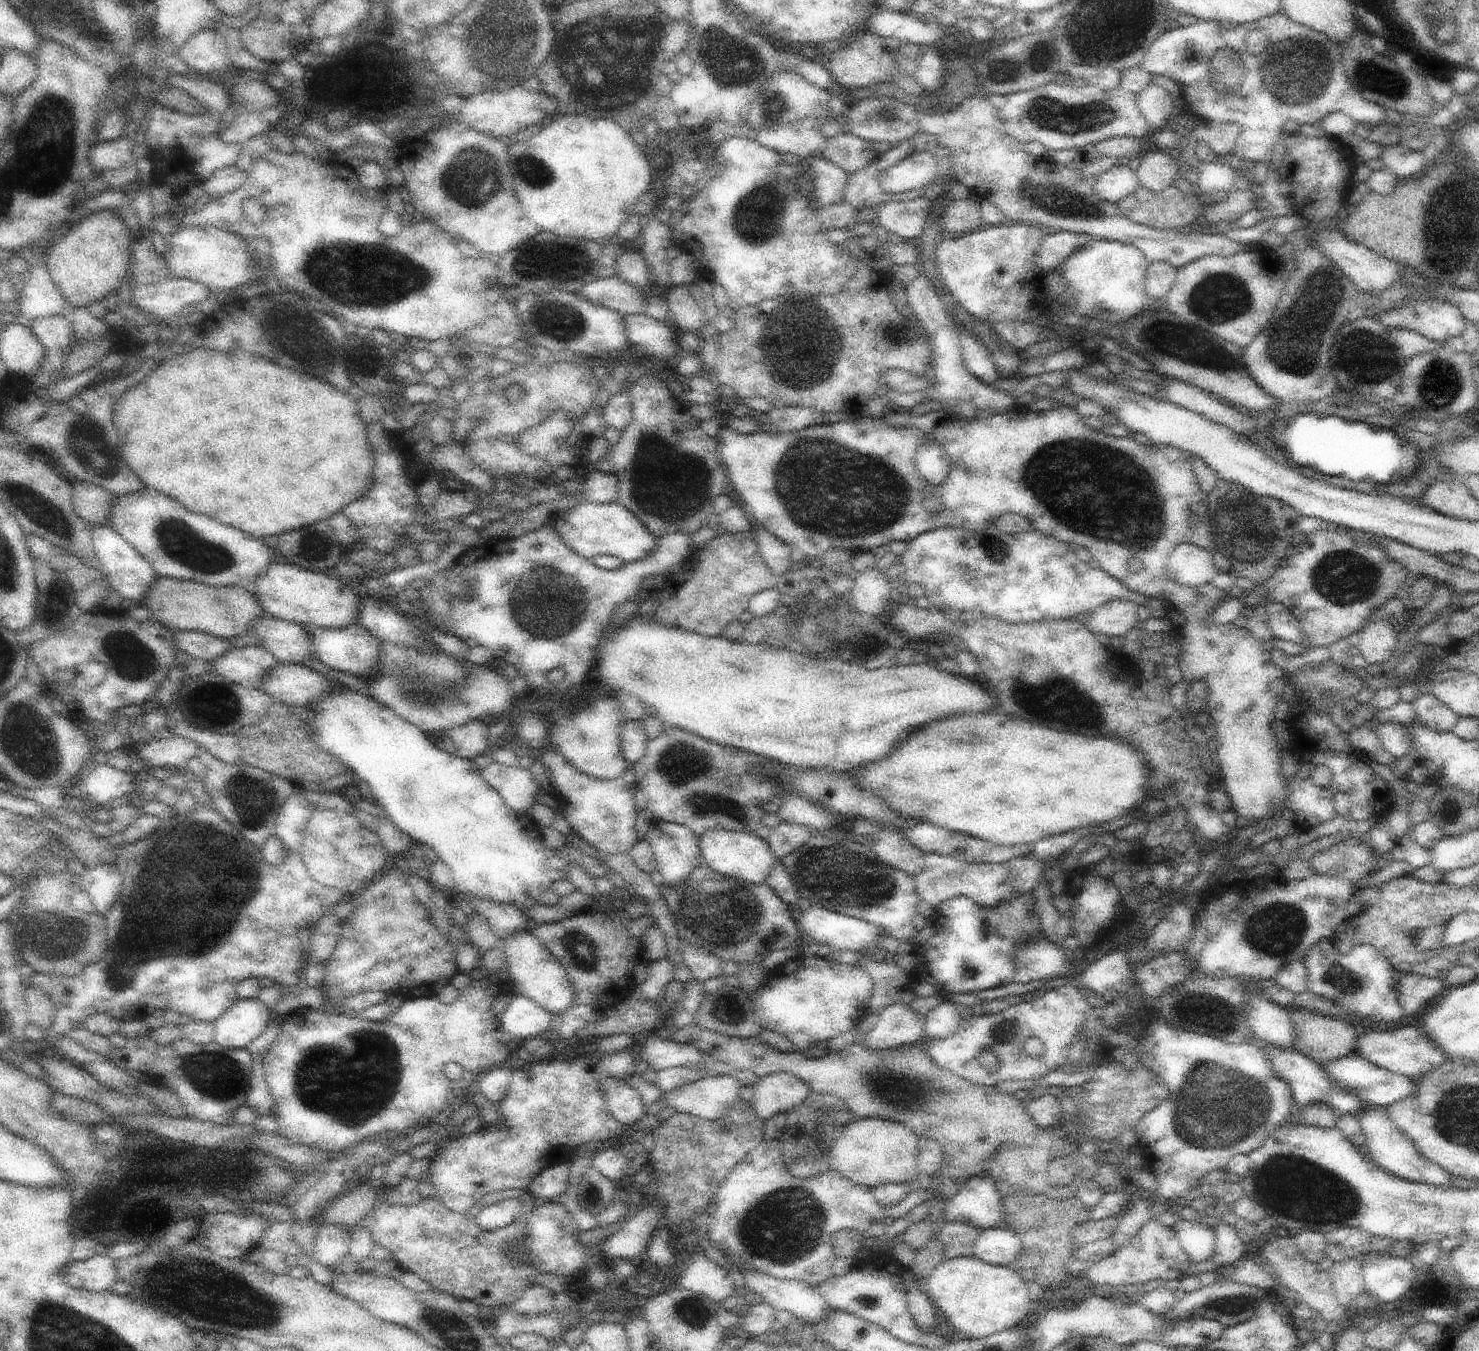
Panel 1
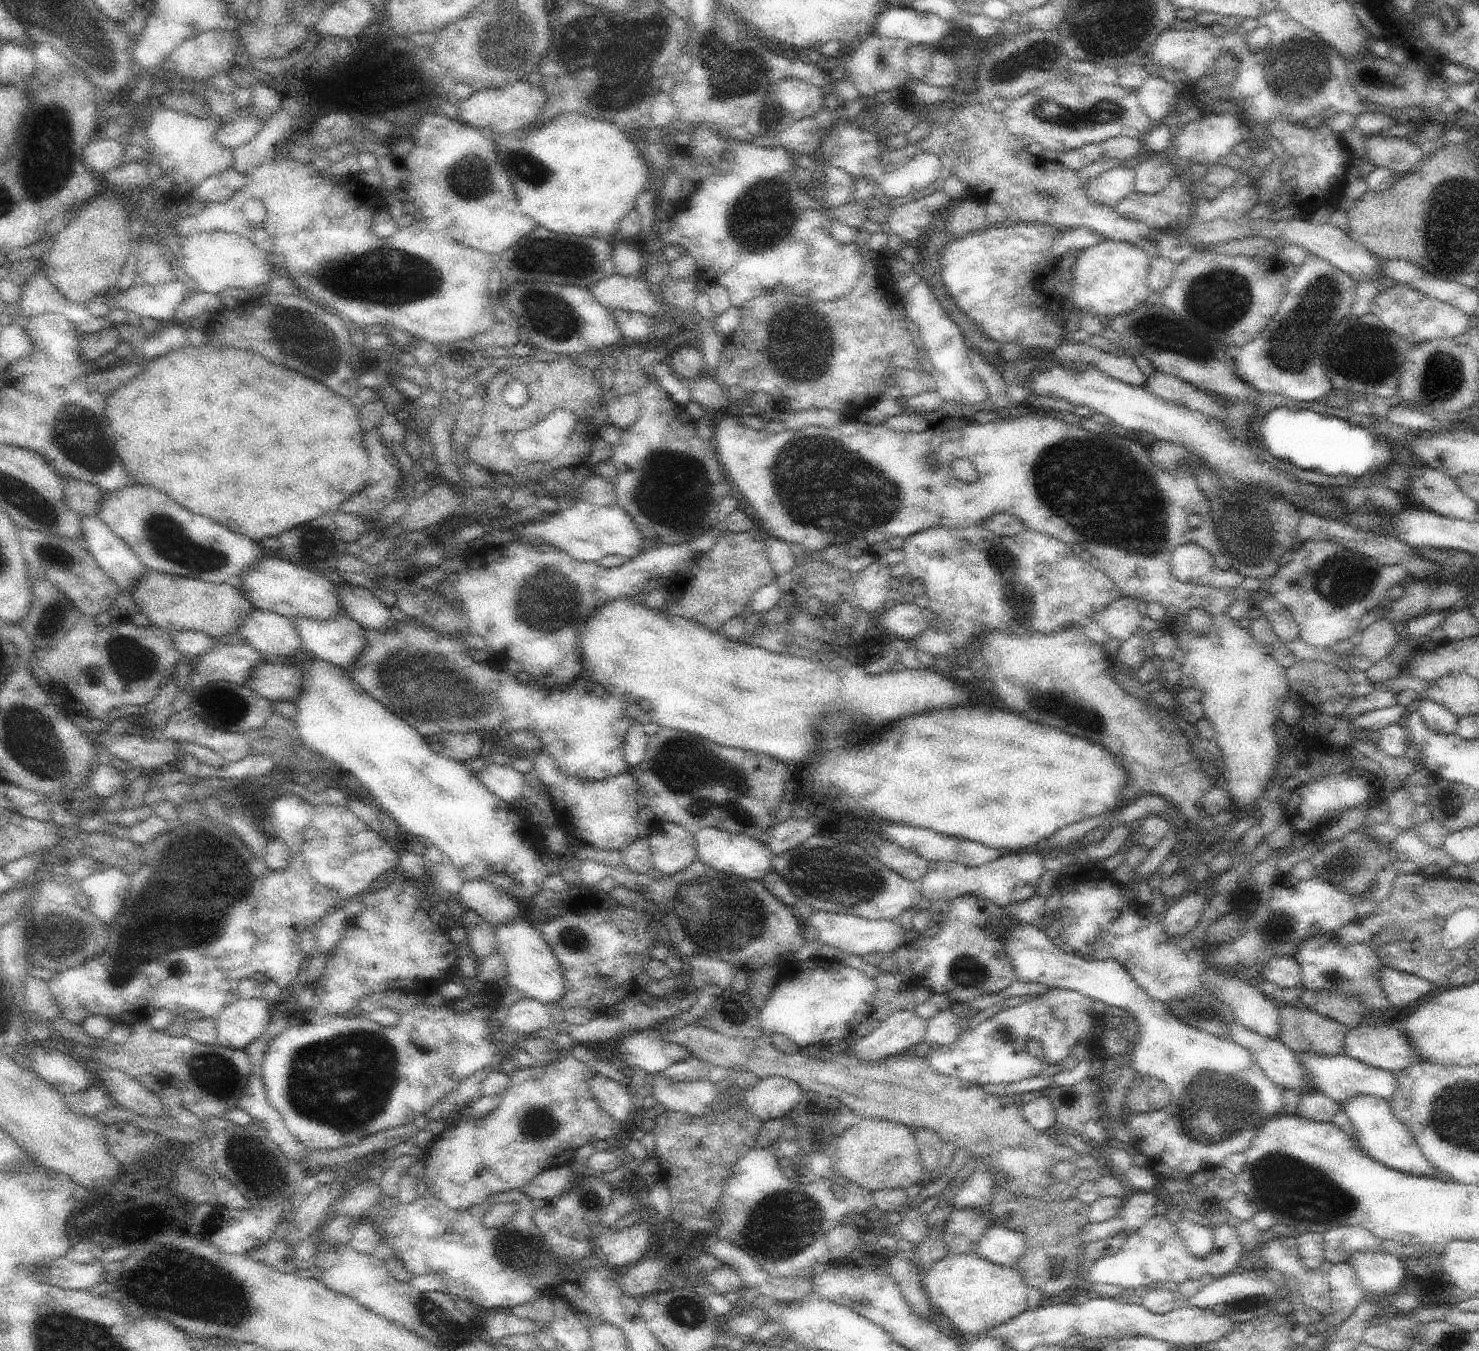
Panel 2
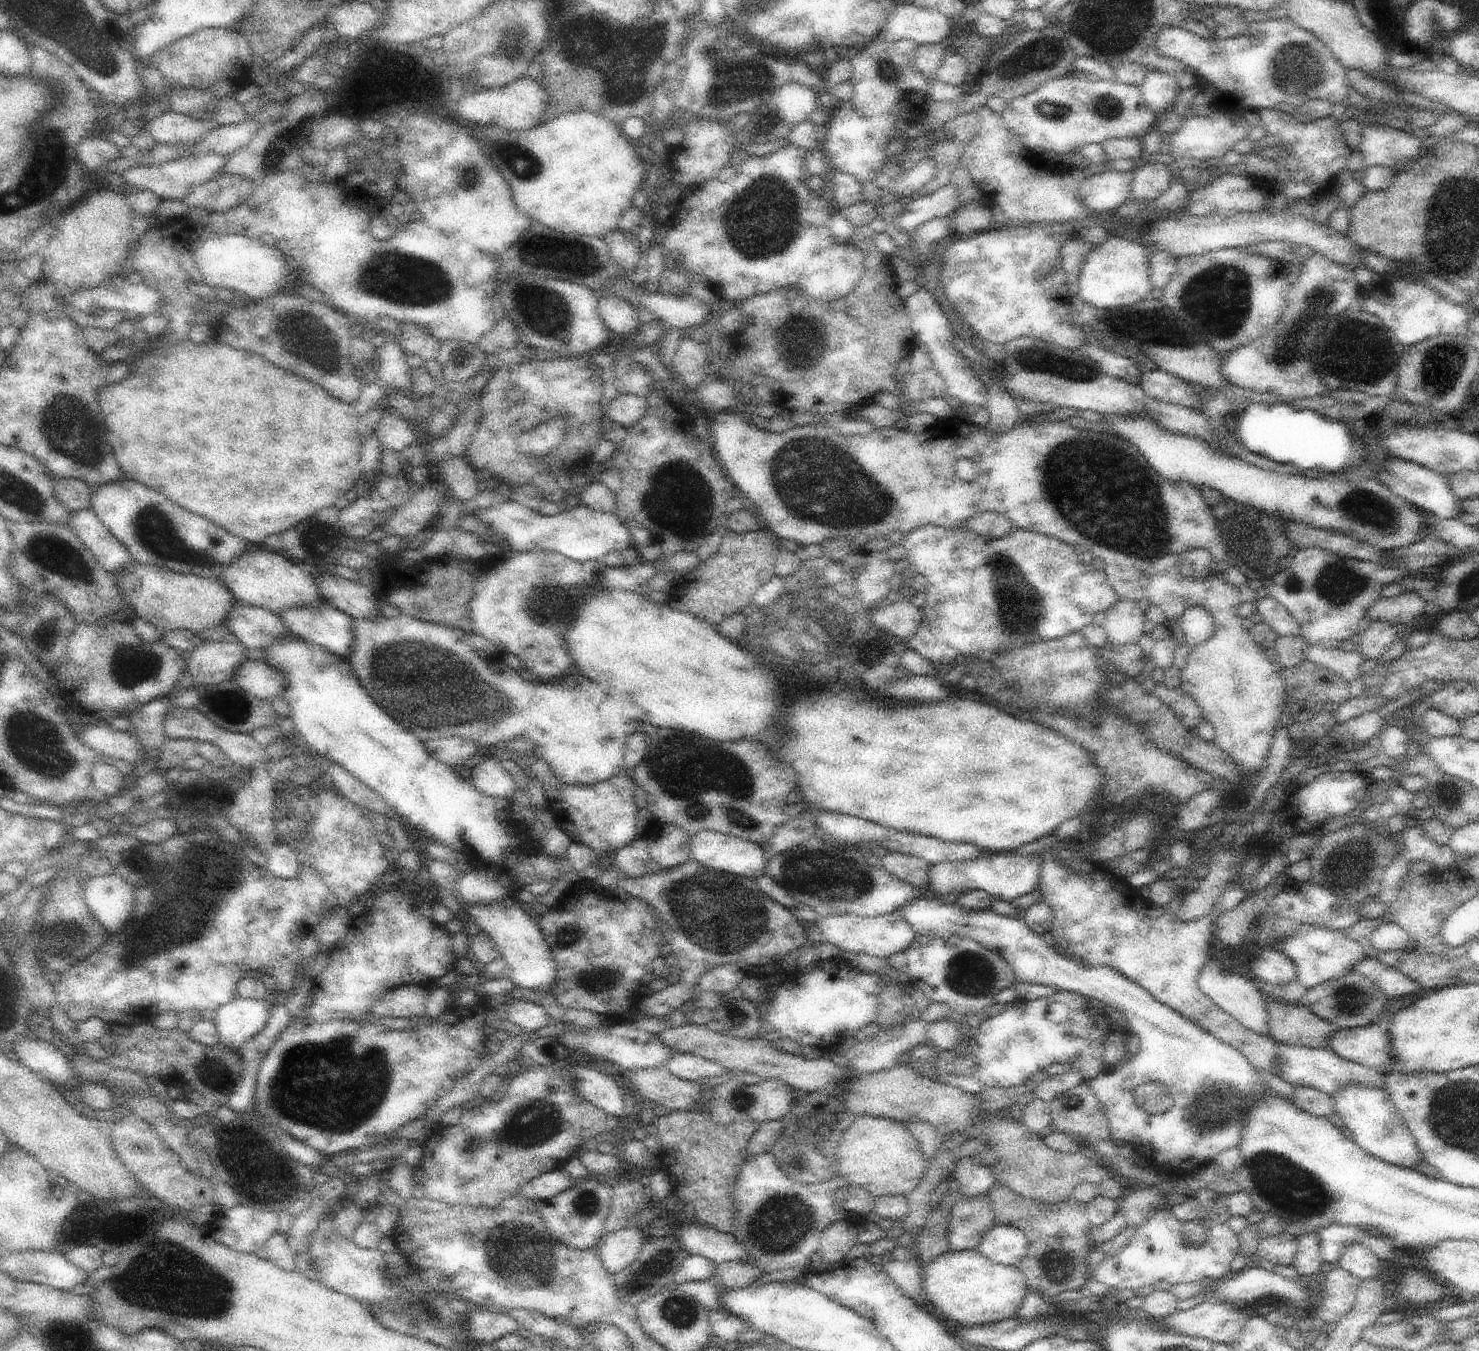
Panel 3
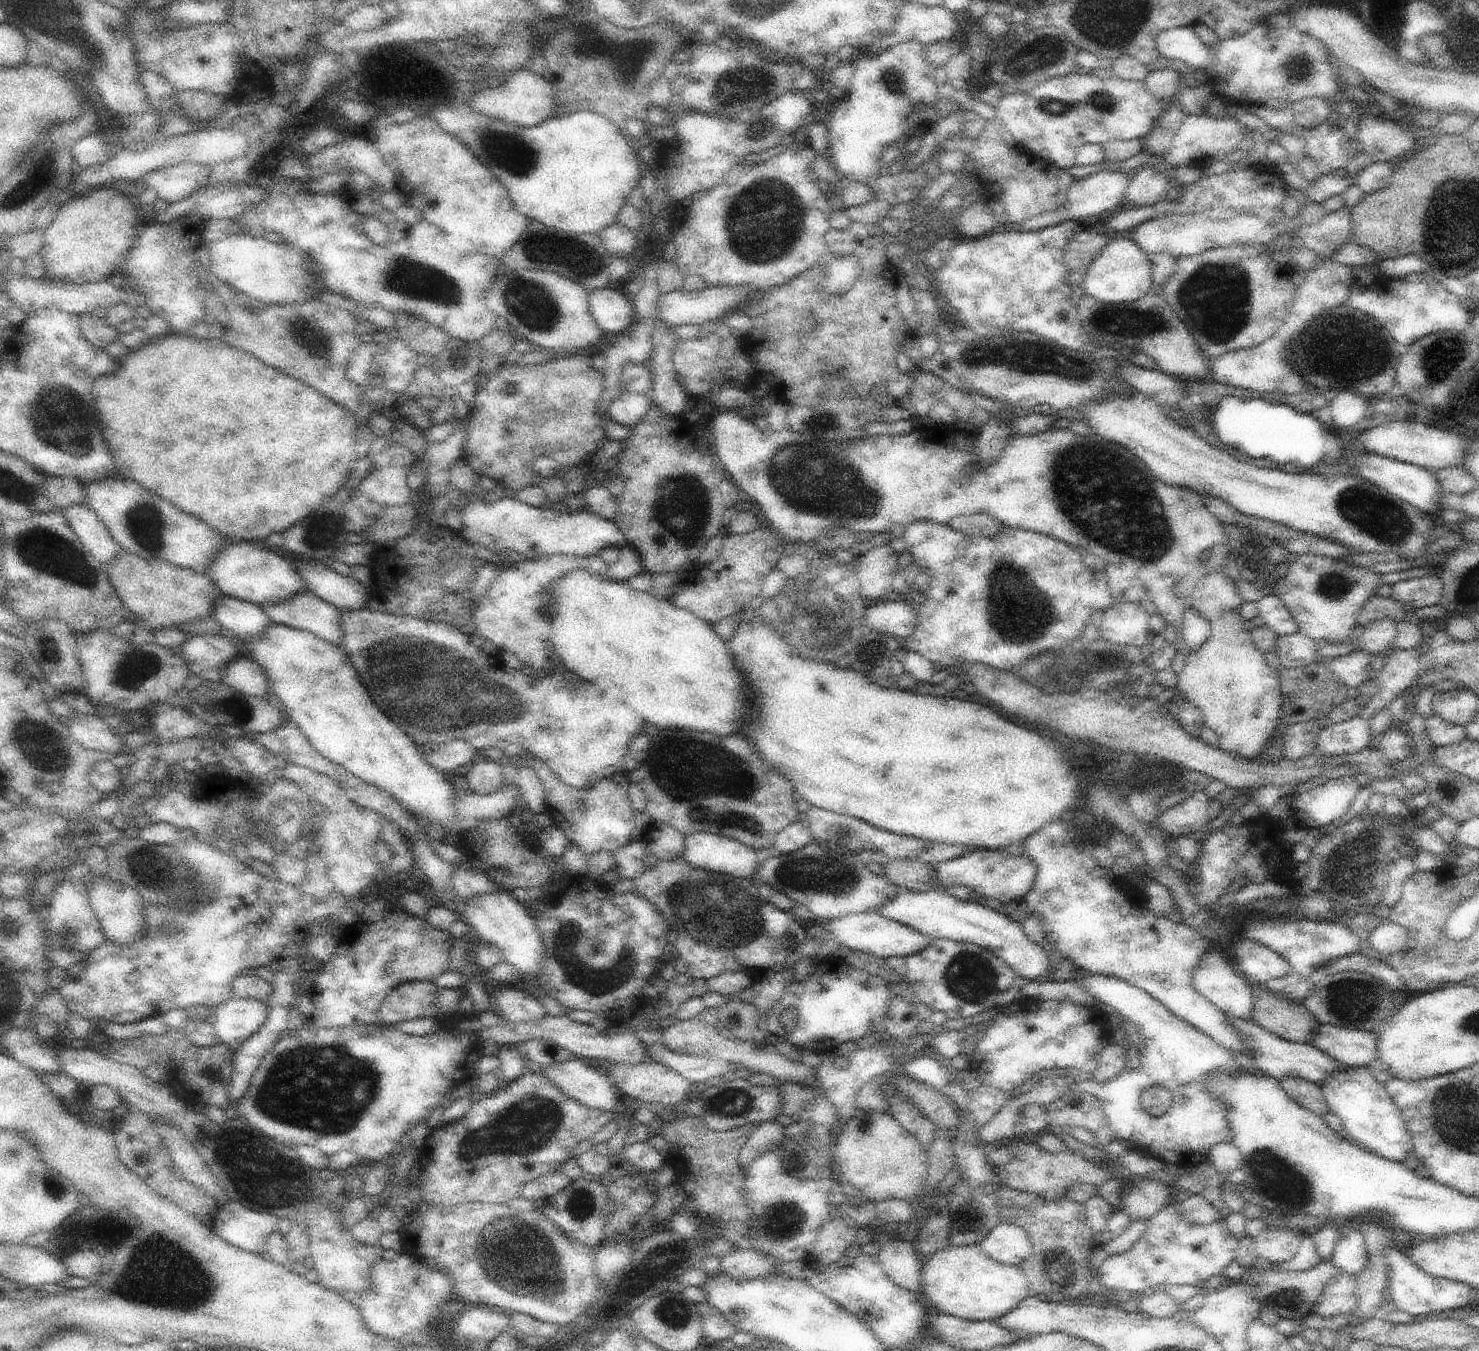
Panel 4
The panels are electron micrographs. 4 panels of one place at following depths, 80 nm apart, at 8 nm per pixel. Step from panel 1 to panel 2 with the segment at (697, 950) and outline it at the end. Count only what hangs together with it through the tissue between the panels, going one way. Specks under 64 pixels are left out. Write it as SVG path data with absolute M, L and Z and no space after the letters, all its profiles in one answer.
M691 956L693 970L692 989L702 990L705 986L718 986L723 991L732 989L738 968L728 961L719 961L706 956Z

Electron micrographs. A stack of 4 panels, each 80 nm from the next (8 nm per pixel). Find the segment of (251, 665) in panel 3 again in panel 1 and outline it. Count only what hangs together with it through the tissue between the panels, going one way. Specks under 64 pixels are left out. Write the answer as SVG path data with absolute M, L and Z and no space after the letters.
M279 662L265 674L258 689L270 695L274 701L306 707L322 695L331 693L338 684L302 663Z

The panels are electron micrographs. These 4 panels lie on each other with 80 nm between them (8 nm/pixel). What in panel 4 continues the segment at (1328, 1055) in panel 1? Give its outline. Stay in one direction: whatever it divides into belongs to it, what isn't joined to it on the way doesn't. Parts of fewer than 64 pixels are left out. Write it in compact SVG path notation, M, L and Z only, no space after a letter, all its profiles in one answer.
M1250 981L1255 996L1251 1020L1280 1038L1309 1043L1320 1023L1302 1004L1277 995L1266 985Z

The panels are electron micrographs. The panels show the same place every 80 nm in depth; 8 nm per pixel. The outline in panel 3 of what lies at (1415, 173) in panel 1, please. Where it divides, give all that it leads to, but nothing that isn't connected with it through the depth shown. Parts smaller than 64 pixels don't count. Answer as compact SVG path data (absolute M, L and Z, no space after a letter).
M1368 125L1361 137L1359 150L1364 154L1365 164L1385 166L1395 173L1425 151L1422 139L1392 125Z

